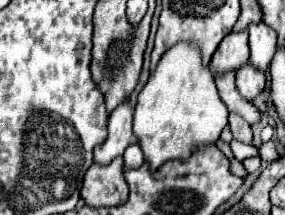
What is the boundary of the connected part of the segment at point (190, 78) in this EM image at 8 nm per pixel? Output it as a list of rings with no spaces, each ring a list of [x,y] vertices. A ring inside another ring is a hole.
[[[191,42],[171,46],[159,60],[149,82],[139,92],[133,134],[139,140],[149,170],[155,172],[167,160],[187,160],[199,146],[211,146],[227,126],[227,106],[217,94],[215,78],[201,64],[199,48]]]

